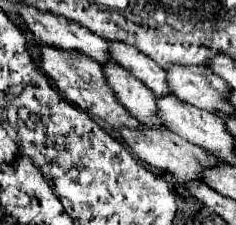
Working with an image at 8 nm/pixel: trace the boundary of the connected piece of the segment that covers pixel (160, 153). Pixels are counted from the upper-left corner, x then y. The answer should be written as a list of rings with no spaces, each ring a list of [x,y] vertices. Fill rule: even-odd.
[[[143,126],[143,130],[147,130],[147,138],[143,138],[143,134],[131,134],[131,130],[121,130],[121,136],[129,144],[129,148],[133,150],[133,154],[137,158],[147,162],[149,166],[155,166],[155,168],[171,174],[175,178],[175,182],[179,182],[181,186],[185,186],[187,182],[201,180],[201,174],[205,168],[219,166],[215,156],[211,158],[209,152],[183,140],[179,134],[173,134],[169,128],[145,128]]]

